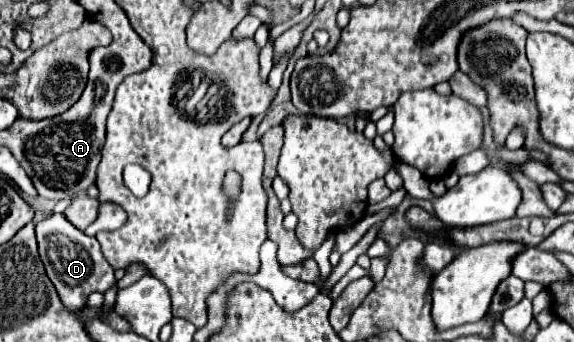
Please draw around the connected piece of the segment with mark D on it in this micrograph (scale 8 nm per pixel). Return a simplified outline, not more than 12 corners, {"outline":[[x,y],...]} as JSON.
{"outline":[[61,213],[37,223],[61,303],[79,313],[115,285],[95,237]]}

